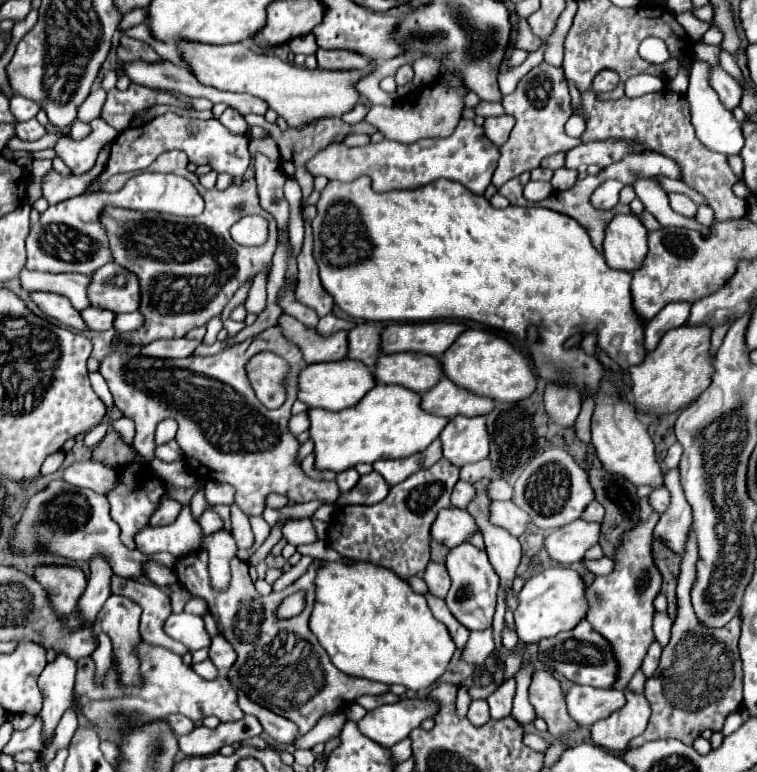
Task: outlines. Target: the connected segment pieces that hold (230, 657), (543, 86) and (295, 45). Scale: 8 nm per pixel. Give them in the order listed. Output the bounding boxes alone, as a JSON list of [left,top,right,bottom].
[[210,635,236,671],[492,61,582,187],[288,33,318,55]]

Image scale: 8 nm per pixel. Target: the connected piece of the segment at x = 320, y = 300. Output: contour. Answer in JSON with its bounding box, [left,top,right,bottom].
[296,221,334,317]

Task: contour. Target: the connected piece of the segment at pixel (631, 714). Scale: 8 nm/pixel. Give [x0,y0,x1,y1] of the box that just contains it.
[592,689,650,751]

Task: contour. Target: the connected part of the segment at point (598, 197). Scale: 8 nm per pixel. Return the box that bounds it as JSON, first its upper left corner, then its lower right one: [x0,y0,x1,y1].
[592,179,622,209]

